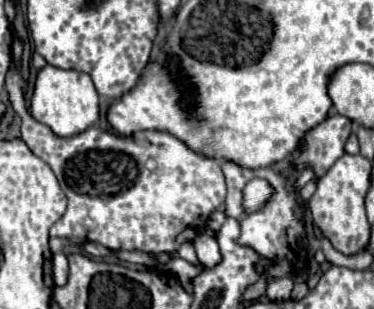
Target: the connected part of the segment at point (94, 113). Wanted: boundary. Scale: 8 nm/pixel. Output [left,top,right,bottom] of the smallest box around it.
[29,66,99,136]

